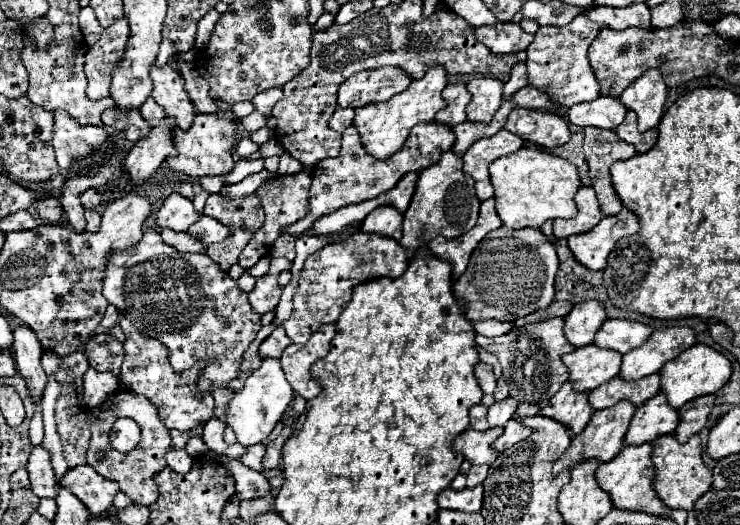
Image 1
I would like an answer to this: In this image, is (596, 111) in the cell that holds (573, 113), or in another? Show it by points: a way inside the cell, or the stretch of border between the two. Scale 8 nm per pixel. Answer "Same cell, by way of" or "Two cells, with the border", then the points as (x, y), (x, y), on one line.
Same cell, by way of (593, 114)

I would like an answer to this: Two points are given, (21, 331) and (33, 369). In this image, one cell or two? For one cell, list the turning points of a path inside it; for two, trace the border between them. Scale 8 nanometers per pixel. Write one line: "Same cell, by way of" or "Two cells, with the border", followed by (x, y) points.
Same cell, by way of (31, 354)

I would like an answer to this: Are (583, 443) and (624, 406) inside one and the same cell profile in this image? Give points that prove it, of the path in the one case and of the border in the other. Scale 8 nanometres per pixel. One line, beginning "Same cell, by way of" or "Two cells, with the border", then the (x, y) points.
Same cell, by way of (590, 442), (612, 424)

